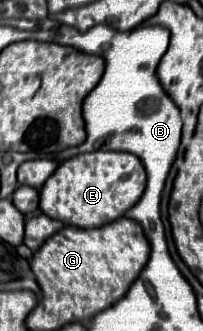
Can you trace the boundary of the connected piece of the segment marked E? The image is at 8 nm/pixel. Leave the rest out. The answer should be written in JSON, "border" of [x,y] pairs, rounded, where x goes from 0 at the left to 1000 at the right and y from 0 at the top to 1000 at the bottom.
{"border":[[[448,456],[310,486],[202,571],[202,637],[360,686],[498,686],[606,656],[714,583],[724,517],[675,468],[616,456]]]}

